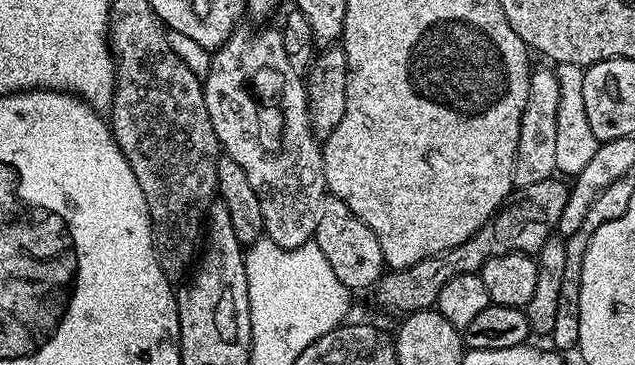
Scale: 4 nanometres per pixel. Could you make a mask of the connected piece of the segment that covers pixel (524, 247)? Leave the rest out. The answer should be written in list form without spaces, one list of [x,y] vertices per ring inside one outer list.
[[[553,176],[546,180],[538,180],[538,184],[526,184],[513,189],[508,199],[498,207],[478,228],[478,232],[470,240],[462,240],[454,248],[441,254],[426,256],[418,260],[418,264],[410,264],[410,268],[388,270],[380,277],[374,287],[376,302],[384,310],[393,310],[399,316],[407,316],[416,310],[430,310],[435,307],[438,292],[442,292],[442,284],[454,276],[463,274],[479,274],[486,260],[494,256],[507,254],[535,254],[540,251],[544,238],[536,238],[536,226],[559,227],[562,208],[566,208],[569,183]]]

